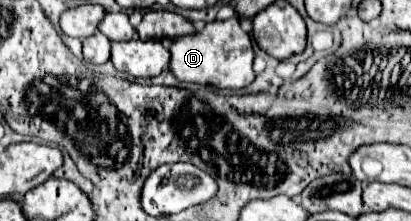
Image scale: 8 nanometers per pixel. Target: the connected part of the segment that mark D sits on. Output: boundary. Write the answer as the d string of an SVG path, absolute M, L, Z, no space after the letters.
M233 16L229 20L215 20L205 24L201 32L175 38L171 44L171 62L169 70L181 82L209 84L215 88L247 88L255 80L253 72L253 42L249 34L245 34L239 26L239 18Z

